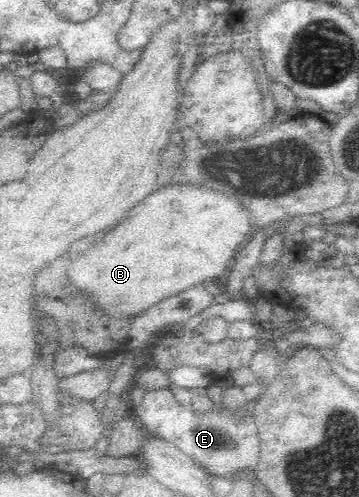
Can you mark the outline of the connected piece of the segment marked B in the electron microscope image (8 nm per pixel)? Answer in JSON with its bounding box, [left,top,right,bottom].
[68,187,254,319]

